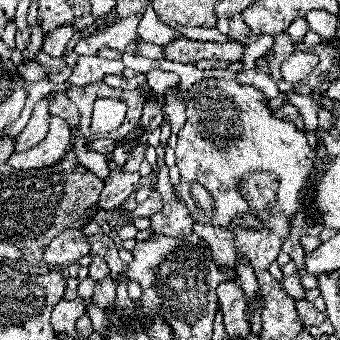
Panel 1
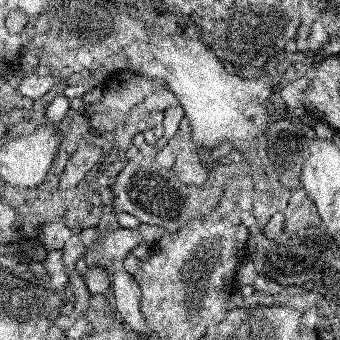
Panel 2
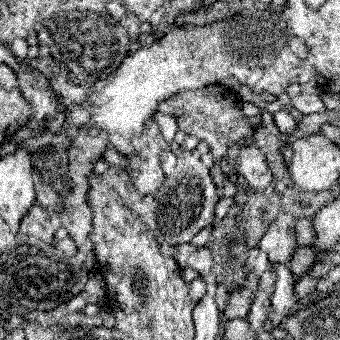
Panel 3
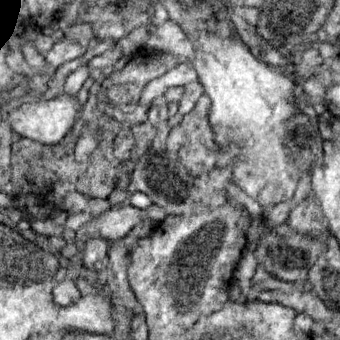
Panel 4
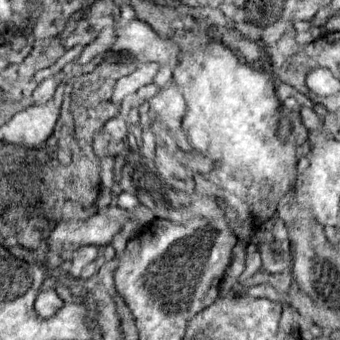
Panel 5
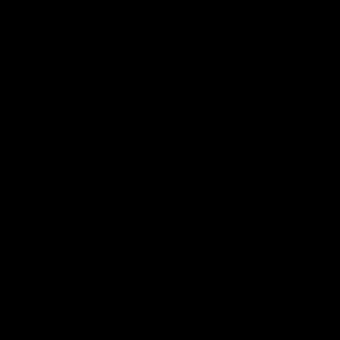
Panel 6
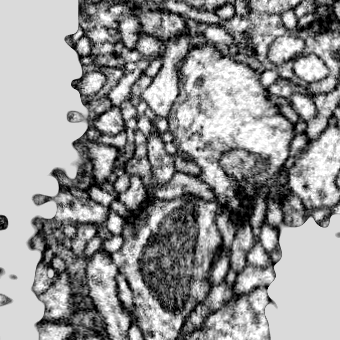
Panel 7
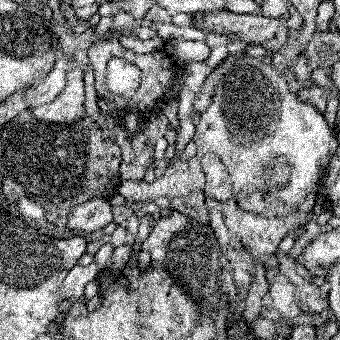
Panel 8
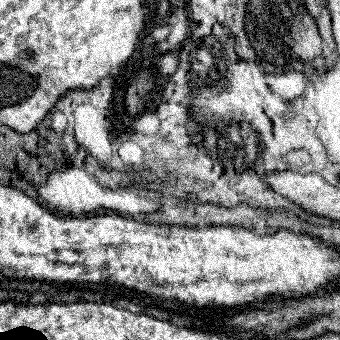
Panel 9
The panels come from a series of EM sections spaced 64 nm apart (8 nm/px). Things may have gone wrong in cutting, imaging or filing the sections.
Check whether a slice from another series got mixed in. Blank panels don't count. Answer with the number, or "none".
9

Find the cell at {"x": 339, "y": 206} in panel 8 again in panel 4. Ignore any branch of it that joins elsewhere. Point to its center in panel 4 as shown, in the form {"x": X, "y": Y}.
{"x": 339, "y": 170}

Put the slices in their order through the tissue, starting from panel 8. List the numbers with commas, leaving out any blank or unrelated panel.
8, 1, 7, 5, 4, 2, 3

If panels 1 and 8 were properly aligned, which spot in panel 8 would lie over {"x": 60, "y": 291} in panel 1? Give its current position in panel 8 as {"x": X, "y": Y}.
{"x": 78, "y": 255}

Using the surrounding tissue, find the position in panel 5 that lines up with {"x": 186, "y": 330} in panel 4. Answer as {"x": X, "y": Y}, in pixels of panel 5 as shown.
{"x": 178, "y": 327}

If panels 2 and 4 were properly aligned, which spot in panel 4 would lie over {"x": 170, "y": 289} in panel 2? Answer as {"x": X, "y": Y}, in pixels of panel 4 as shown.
{"x": 164, "y": 270}

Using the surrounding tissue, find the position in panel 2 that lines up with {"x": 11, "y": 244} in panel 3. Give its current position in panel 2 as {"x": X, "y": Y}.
{"x": 324, "y": 226}

